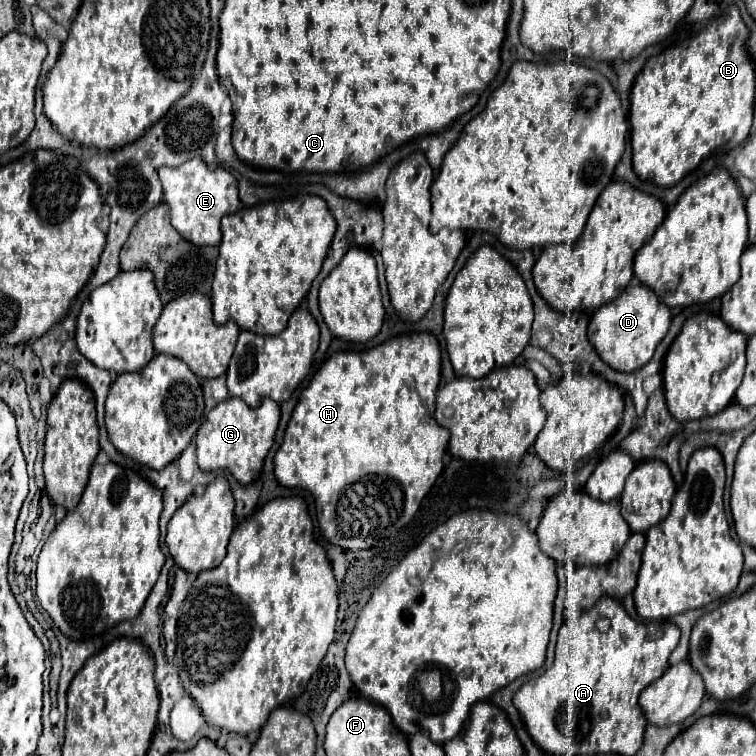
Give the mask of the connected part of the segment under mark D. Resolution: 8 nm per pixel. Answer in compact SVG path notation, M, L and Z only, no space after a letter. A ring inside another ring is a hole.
M635 283L629 285L629 289L625 289L625 293L621 293L621 297L613 299L611 303L603 305L601 309L597 309L589 321L589 341L595 347L597 355L601 357L601 361L605 361L611 369L617 369L621 373L633 373L637 369L641 369L655 353L657 345L661 343L661 339L667 335L671 323L671 311L669 307L665 307L663 303L659 303L659 297L645 285Z

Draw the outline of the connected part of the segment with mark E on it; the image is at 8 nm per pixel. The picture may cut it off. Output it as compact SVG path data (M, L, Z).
M201 157L189 159L179 167L161 167L159 179L163 183L163 201L171 209L171 225L193 245L219 245L221 217L235 213L241 205L235 177L221 169L209 167Z

